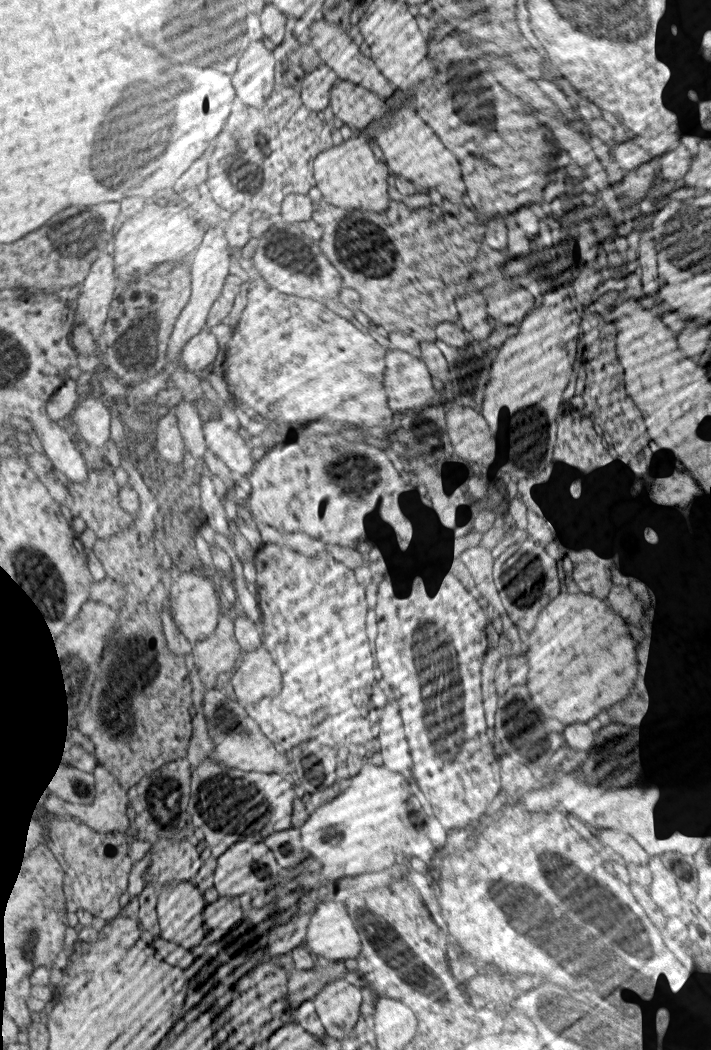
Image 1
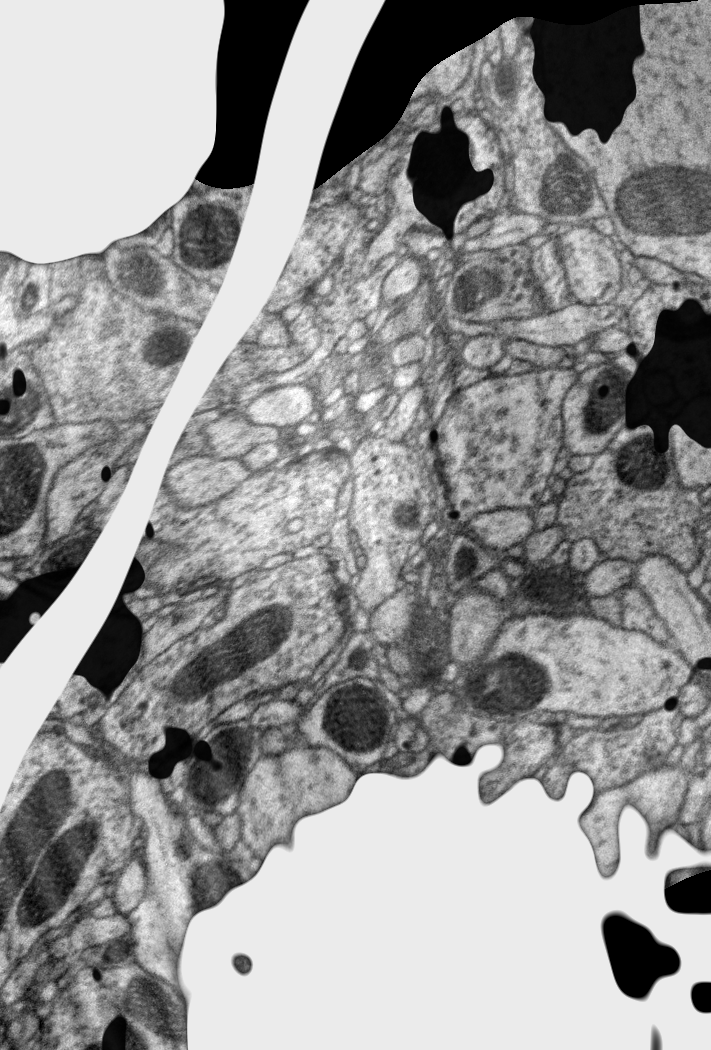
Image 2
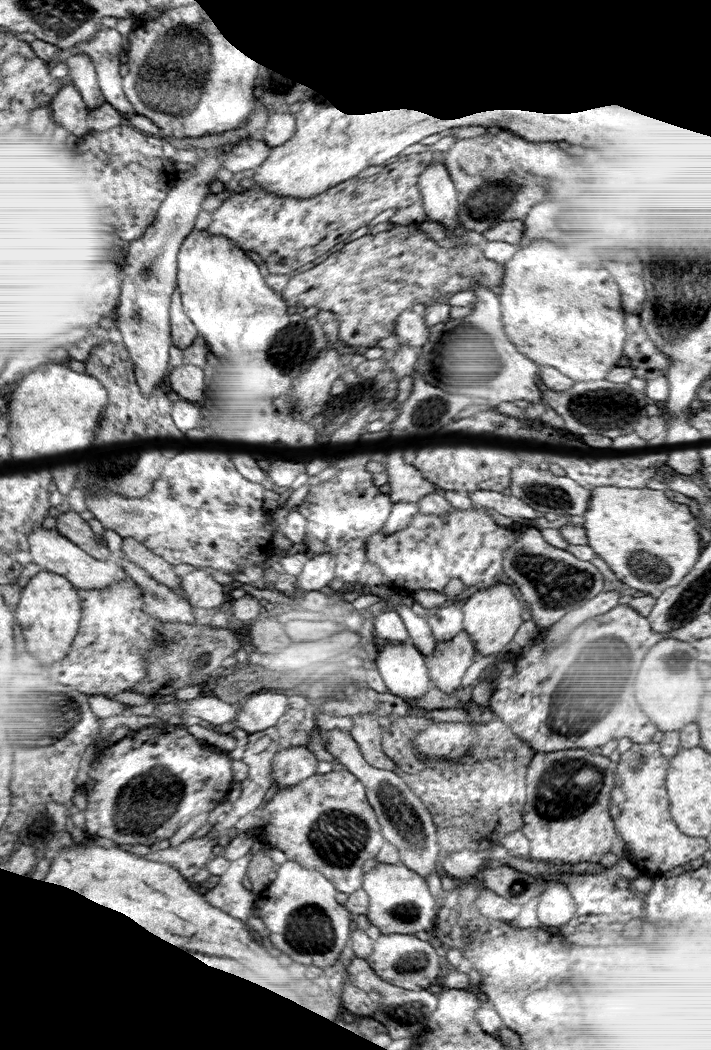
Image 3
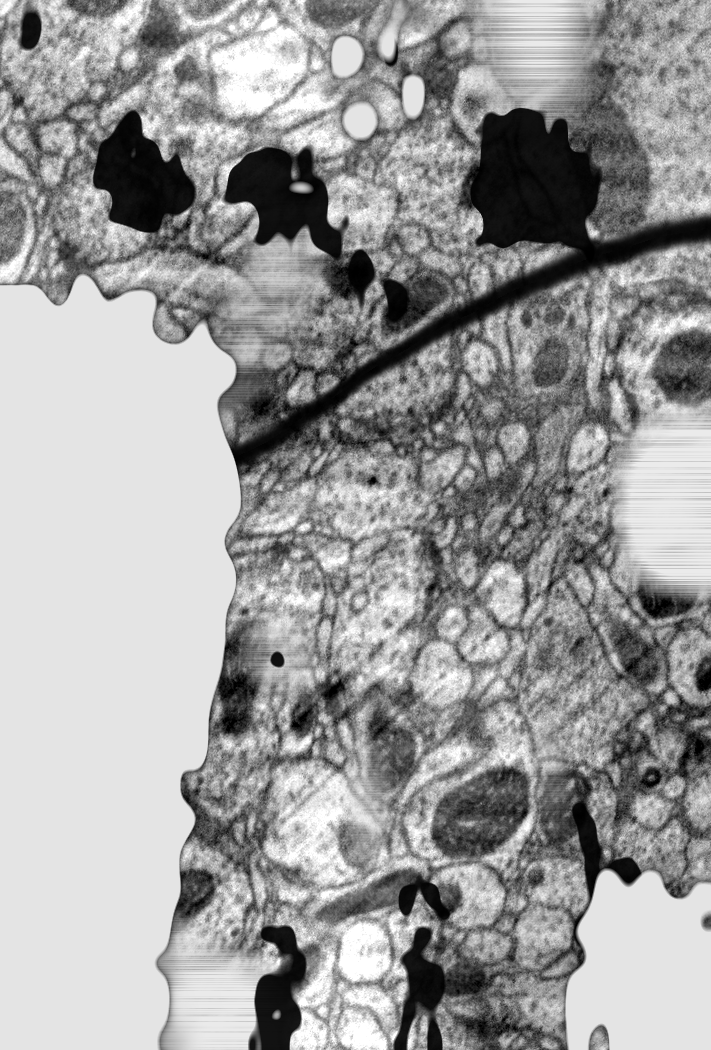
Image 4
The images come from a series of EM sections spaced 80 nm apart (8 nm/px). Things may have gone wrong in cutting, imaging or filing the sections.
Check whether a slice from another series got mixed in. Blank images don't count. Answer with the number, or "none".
none

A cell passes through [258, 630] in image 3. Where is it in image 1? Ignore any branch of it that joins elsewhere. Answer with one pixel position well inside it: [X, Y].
[172, 448]

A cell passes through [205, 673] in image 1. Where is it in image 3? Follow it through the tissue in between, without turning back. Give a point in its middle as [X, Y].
[448, 665]

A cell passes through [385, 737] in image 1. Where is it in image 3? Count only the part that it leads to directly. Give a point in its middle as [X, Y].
[542, 490]

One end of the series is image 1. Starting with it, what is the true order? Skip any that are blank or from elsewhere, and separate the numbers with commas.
1, 2, 4, 3

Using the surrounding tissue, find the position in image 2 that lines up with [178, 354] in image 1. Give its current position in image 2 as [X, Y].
[478, 326]

